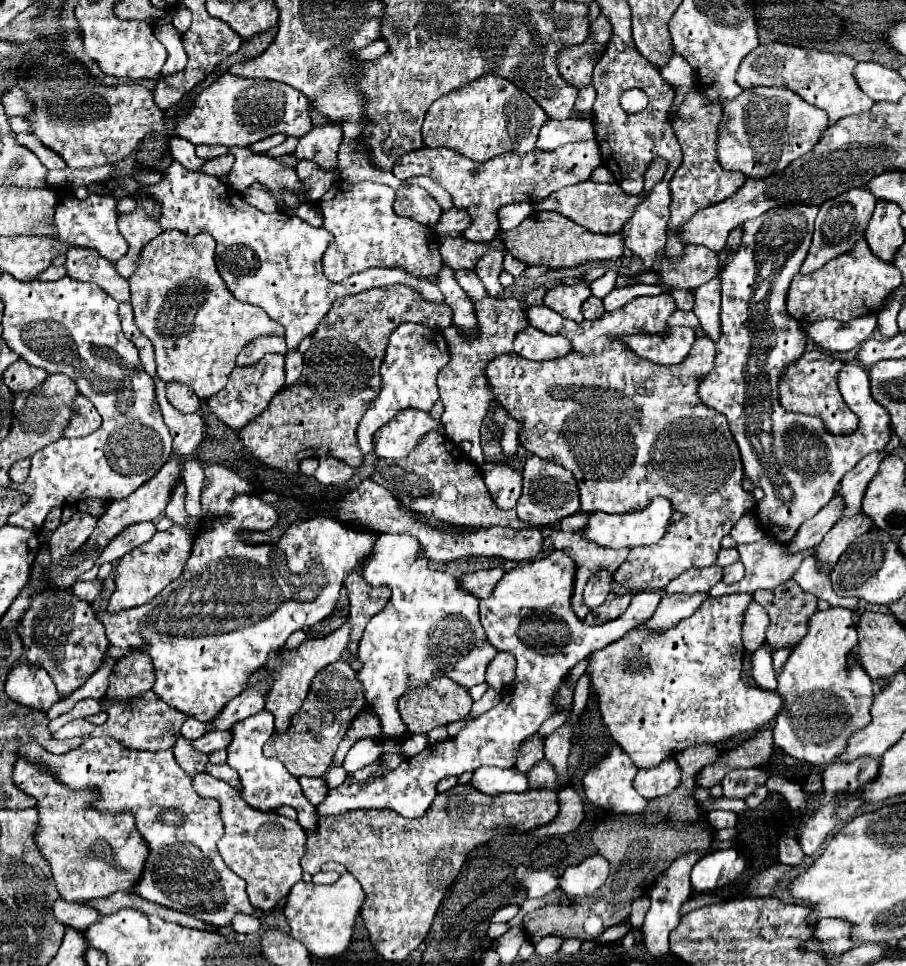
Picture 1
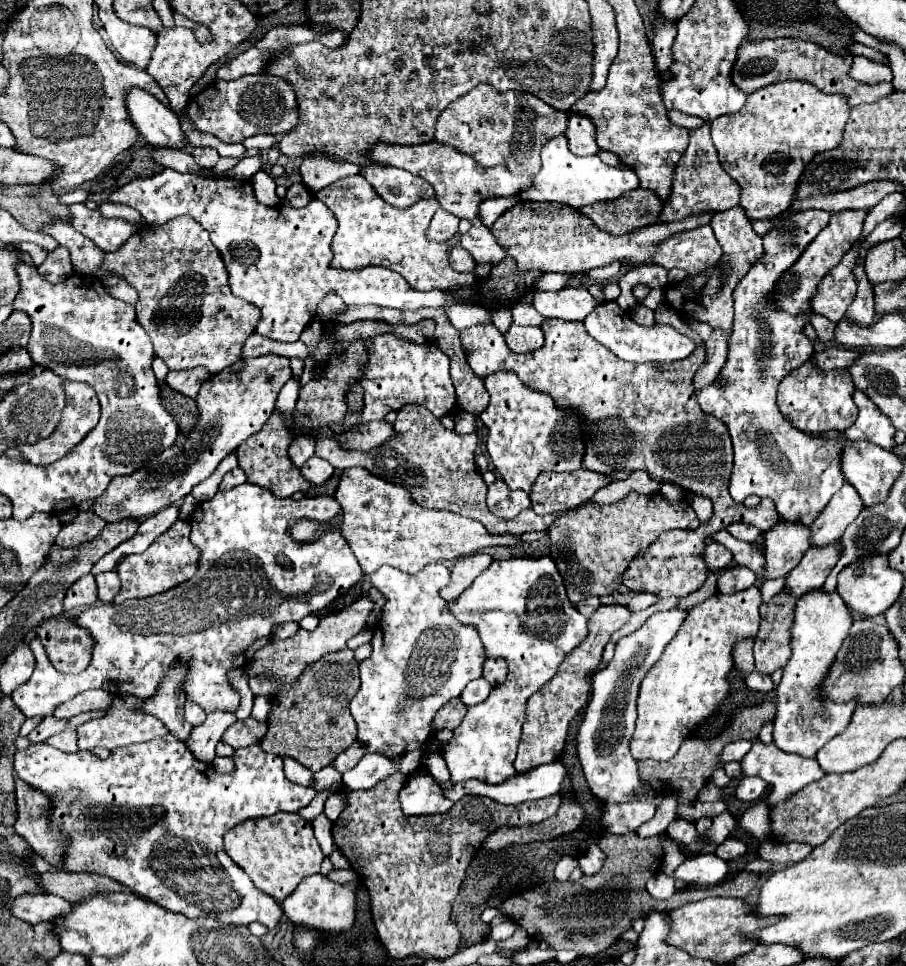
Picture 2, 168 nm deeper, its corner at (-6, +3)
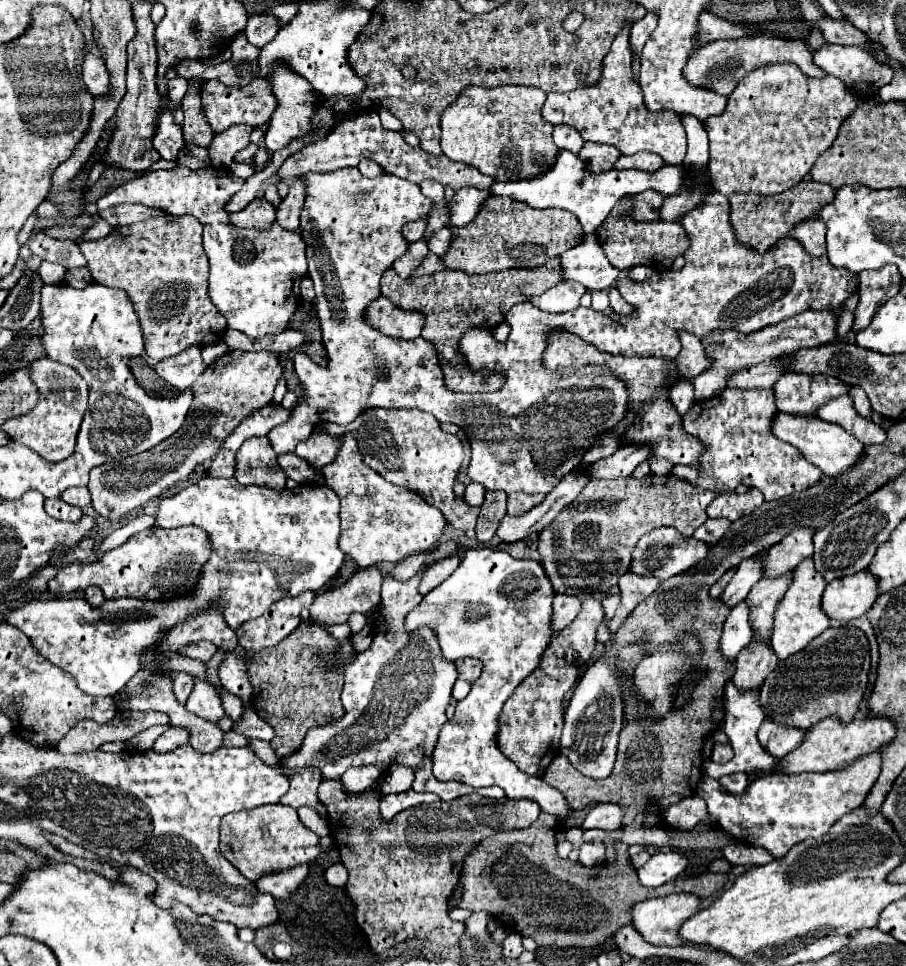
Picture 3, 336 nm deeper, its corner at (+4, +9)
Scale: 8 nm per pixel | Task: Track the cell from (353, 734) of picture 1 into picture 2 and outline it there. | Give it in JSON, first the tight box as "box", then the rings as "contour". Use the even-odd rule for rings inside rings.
{"box":[312,765,340,791],"contour":[[[328,765],[328,767],[324,767],[324,769],[320,769],[314,777],[312,777],[312,789],[316,789],[316,791],[326,791],[326,789],[330,789],[334,783],[338,783],[340,781],[340,773],[332,767],[332,765]]]}

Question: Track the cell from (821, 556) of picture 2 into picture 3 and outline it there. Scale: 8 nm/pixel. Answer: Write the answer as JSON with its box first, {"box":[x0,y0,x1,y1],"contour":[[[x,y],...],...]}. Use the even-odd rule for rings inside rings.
{"box":[748,571,792,637],"contour":[[[786,571],[786,575],[780,575],[776,579],[762,577],[752,591],[748,593],[748,605],[752,607],[750,613],[750,625],[760,637],[770,637],[772,633],[772,619],[776,611],[776,603],[780,603],[782,595],[786,593],[786,587],[790,587],[792,571]]]}

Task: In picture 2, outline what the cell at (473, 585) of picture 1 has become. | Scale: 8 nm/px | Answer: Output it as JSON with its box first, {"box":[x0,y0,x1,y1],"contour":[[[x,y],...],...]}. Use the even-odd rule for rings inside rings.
{"box":[440,553,492,601],"contour":[[[476,553],[476,555],[456,561],[452,567],[450,583],[444,589],[440,589],[440,597],[444,597],[446,601],[452,601],[452,597],[458,597],[468,585],[472,585],[472,581],[478,577],[478,573],[490,565],[490,561],[492,561],[492,557],[484,555],[484,553]]]}

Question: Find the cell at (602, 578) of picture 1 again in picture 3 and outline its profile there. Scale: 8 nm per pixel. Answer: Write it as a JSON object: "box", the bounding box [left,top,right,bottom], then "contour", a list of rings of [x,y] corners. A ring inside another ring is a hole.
{"box":[552,595,582,633],"contour":[[[556,595],[554,597],[554,621],[552,621],[552,631],[558,633],[564,627],[568,627],[580,613],[582,601],[580,597],[574,595]]]}

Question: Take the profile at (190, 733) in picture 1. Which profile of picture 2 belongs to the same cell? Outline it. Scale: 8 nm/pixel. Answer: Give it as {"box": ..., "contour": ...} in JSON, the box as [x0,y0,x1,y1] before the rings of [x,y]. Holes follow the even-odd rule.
{"box":[184,701,206,725],"contour":[[[186,701],[186,703],[184,703],[184,717],[186,717],[192,725],[200,725],[200,723],[204,723],[206,713],[204,713],[204,709],[200,709],[200,705],[196,705],[194,701]]]}

